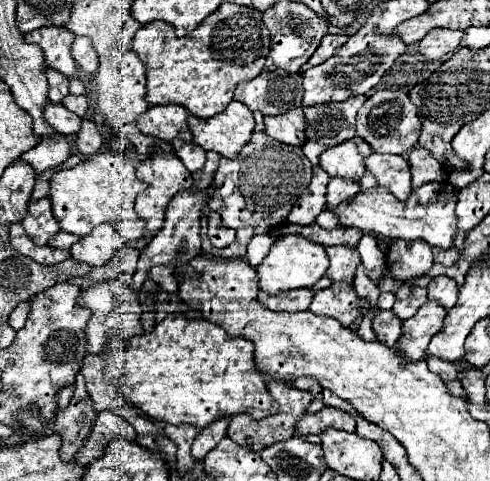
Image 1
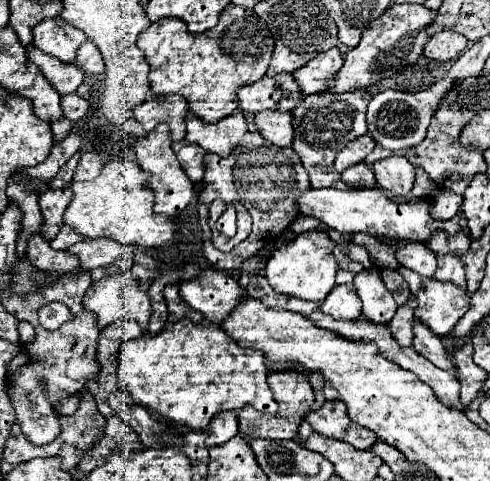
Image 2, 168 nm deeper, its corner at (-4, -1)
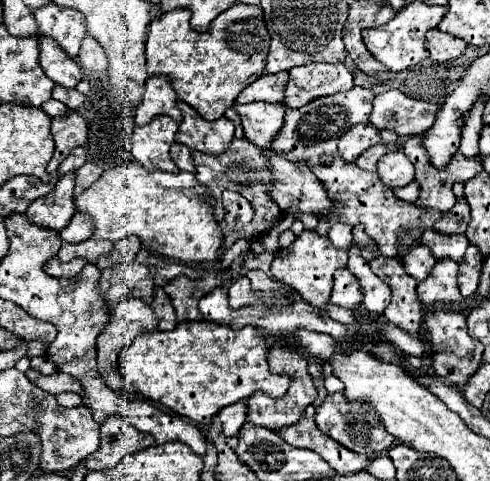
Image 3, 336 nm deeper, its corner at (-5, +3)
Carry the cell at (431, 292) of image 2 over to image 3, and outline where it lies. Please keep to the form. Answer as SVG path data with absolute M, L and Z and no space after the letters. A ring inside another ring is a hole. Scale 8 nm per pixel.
M442 258L436 262L430 276L418 282L418 298L422 304L460 304L462 294L458 292L458 264L452 258Z

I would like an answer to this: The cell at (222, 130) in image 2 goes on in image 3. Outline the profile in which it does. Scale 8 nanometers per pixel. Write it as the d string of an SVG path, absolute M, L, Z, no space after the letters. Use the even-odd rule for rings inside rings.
M180 104L182 122L176 134L176 142L188 146L190 150L200 150L208 154L222 154L232 138L234 138L234 124L228 118L218 118L214 122L204 120L196 114L188 104Z

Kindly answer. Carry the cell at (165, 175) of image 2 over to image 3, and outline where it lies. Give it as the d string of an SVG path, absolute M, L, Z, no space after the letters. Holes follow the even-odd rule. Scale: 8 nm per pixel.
M154 116L146 126L138 126L132 134L132 156L146 170L178 172L176 164L170 160L170 146L174 134L178 132L178 122L170 116Z

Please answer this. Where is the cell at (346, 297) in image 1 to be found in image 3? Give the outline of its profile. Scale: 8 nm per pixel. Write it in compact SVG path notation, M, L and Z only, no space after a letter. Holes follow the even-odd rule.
M338 268L334 272L334 288L332 288L332 304L356 310L362 304L362 288L358 284L358 278L348 268Z

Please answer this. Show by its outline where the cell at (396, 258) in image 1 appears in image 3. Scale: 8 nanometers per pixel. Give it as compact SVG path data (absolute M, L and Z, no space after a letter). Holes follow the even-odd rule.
M416 244L414 248L410 248L410 252L406 252L406 256L402 258L402 264L404 264L406 272L420 282L430 274L430 270L436 264L436 258L432 256L430 248Z

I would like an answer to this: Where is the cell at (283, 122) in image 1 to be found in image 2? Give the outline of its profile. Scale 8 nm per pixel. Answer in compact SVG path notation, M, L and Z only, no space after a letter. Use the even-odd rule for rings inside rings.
M257 112L255 114L255 124L259 126L259 132L275 146L291 146L293 144L293 116L291 112Z

